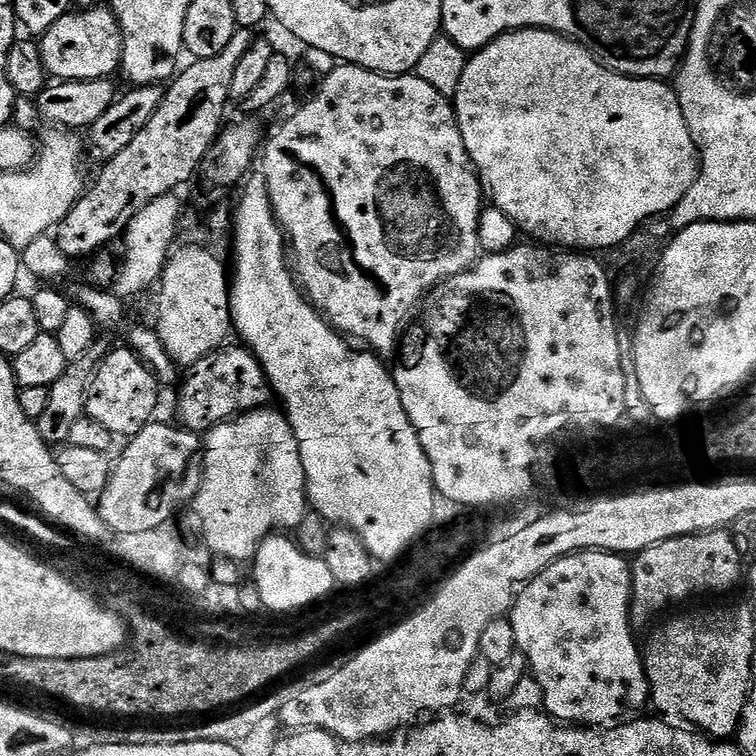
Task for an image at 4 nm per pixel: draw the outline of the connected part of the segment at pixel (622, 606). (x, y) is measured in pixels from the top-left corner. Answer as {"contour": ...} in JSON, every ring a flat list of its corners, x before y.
{"contour":[[574,552,571,556,564,556,554,561,550,567,544,569,539,576,535,576,516,598,516,603,510,613,510,619,514,626,514,638,519,651,523,652,528,660,531,675,541,684,545,694,543,711,557,722,563,722,568,726,587,726,590,728,607,729,617,722,623,721,627,712,636,712,643,704,650,700,648,691,648,676,644,672,644,658,641,645,636,645,632,637,634,621,632,619,632,569,629,561,623,555,615,552]]}

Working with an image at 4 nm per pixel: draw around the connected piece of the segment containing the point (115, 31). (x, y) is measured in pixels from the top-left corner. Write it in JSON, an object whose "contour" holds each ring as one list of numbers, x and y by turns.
{"contour":[[107,6,101,8,84,8,81,12,70,10,54,26,50,26,39,37,40,53,44,69,53,81,65,80,106,80,115,77,121,71,124,62,124,35,120,29,118,18]]}

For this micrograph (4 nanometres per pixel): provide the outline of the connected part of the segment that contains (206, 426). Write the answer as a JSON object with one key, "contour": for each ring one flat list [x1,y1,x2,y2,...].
{"contour":[[221,346,191,365,189,372,192,373,185,378,184,385,183,380,179,385,180,401,176,404,176,412,180,415,179,423,189,432,207,434,235,416,269,407,268,399,273,399,272,385,268,383,256,355,243,346,228,347]]}

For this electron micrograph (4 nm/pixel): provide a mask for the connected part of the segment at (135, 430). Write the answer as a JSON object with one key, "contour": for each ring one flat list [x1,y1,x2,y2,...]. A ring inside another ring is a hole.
{"contour":[[121,346,107,353,96,372,92,376,92,385,88,388,88,410,87,415,94,418,94,422,99,422,101,426,106,426,113,435,137,436,147,424,153,423,156,407,160,404,161,385,156,379,156,375,132,353,131,348]]}

